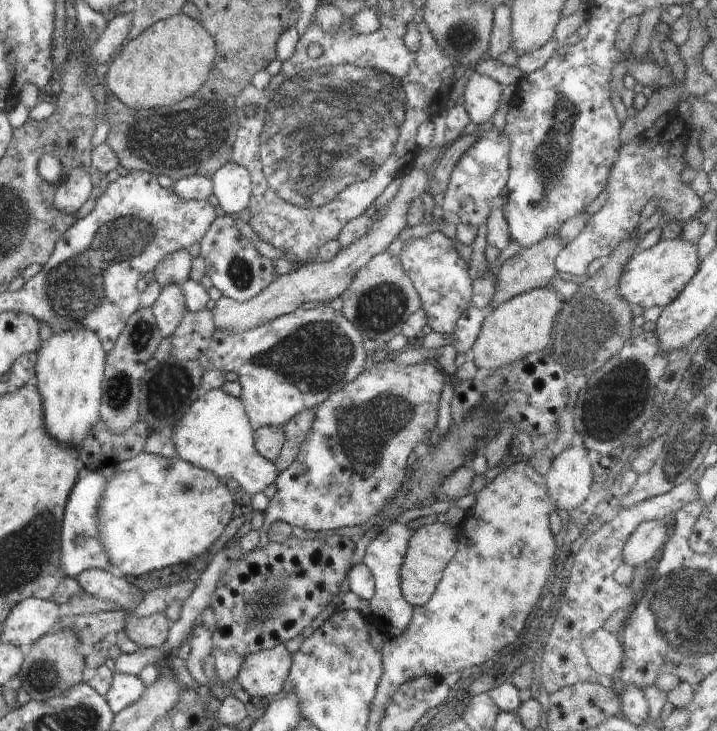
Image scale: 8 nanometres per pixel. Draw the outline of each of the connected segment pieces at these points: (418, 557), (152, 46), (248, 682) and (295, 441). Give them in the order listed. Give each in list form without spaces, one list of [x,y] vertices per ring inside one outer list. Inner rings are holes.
[[[434,522],[419,526],[409,538],[407,552],[400,568],[402,596],[413,607],[425,605],[434,594],[446,565],[454,558],[460,543],[456,539],[456,528],[450,523]]]
[[[184,14],[176,15],[152,24],[134,40],[126,40],[120,54],[101,71],[104,86],[110,94],[130,108],[160,108],[170,106],[194,96],[209,77],[216,60],[215,42],[200,20]]]
[[[285,643],[277,644],[243,659],[237,679],[248,694],[272,698],[283,690],[291,662],[291,653]]]
[[[316,409],[302,410],[298,414],[295,414],[286,424],[283,426],[285,439],[282,450],[275,461],[276,470],[282,472],[287,466],[290,466],[294,462],[300,445],[304,442],[306,435],[312,428],[316,416]]]

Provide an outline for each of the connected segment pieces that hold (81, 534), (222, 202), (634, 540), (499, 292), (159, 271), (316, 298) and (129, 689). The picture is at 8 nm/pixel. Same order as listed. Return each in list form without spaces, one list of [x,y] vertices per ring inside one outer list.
[[[85,471],[74,483],[70,491],[68,502],[65,504],[63,525],[61,528],[60,567],[66,576],[75,578],[88,569],[107,570],[117,577],[123,575],[110,564],[106,550],[98,538],[98,506],[102,502],[102,492],[106,488],[106,479],[98,471]]]
[[[233,161],[222,165],[211,178],[220,213],[238,217],[251,202],[251,176],[245,166]]]
[[[654,519],[641,522],[624,545],[622,563],[633,567],[642,566],[642,564],[647,563],[652,558],[658,557],[656,553],[663,550],[664,543],[668,539],[669,535],[666,532],[666,525],[663,520]]]
[[[554,234],[554,236],[544,238],[544,240],[541,240],[538,244],[534,244],[534,246],[530,246],[530,248],[520,249],[512,258],[506,260],[502,266],[496,268],[496,272],[494,273],[497,280],[495,294],[489,309],[502,304],[502,302],[508,302],[511,298],[529,290],[550,286],[551,280],[557,271],[555,268],[555,258],[565,245],[566,242],[560,236]]]
[[[188,249],[176,250],[159,262],[158,266],[155,266],[154,272],[152,272],[154,274],[153,280],[156,280],[161,288],[168,286],[168,284],[182,285],[190,278],[192,259]]]
[[[414,166],[403,178],[402,185],[398,188],[398,192],[396,192],[392,201],[379,213],[379,218],[373,221],[370,230],[360,240],[356,240],[354,244],[341,248],[332,260],[326,262],[316,260],[299,264],[290,274],[275,277],[258,296],[254,296],[246,302],[236,302],[236,300],[228,297],[220,297],[216,301],[213,310],[211,310],[216,331],[230,330],[230,332],[234,332],[234,330],[238,330],[238,332],[244,332],[244,330],[256,328],[260,324],[270,322],[270,320],[274,320],[280,315],[294,312],[297,307],[306,304],[306,302],[326,302],[328,304],[332,300],[341,297],[354,280],[358,270],[362,266],[366,266],[371,258],[384,252],[390,246],[390,243],[394,242],[394,239],[405,229],[408,206],[410,206],[412,200],[418,199],[422,192],[428,190],[429,175],[422,168]]]
[[[114,672],[105,700],[114,714],[118,714],[144,694],[146,686],[138,676]]]

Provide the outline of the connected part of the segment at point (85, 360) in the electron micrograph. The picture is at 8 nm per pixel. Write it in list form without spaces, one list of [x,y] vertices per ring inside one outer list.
[[[86,327],[69,328],[66,332],[56,332],[51,338],[42,342],[36,353],[34,384],[42,396],[46,432],[56,442],[79,449],[86,440],[86,434],[90,434],[94,424],[101,419],[102,380],[106,362],[102,343],[98,340],[98,336]]]

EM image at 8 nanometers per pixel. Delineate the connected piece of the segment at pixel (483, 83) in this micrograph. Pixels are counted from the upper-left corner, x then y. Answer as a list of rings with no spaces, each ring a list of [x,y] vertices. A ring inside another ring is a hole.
[[[474,70],[467,79],[460,102],[471,122],[480,125],[492,122],[501,103],[502,94],[503,87],[499,82]]]

